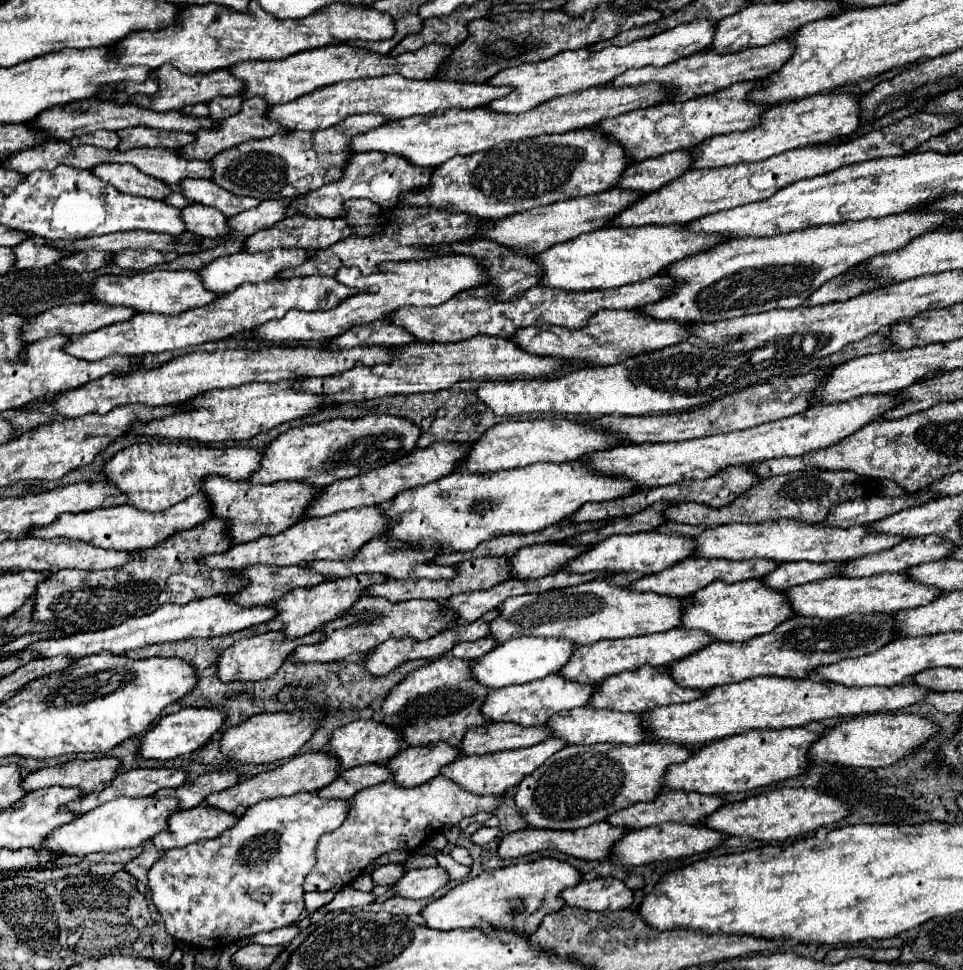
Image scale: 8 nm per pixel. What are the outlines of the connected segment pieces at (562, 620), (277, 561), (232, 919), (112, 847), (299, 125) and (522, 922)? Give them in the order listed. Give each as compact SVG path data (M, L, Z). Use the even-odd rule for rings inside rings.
M596 579L576 587L510 597L500 607L498 619L492 621L492 637L500 643L522 635L568 637L578 645L590 645L600 639L660 633L678 627L676 621L680 621L680 601L682 599L658 593L636 593L628 587L618 587Z
M364 507L352 509L348 513L334 513L328 517L304 519L280 535L260 537L250 543L232 545L226 553L208 555L200 559L200 563L216 569L242 571L252 565L306 565L318 559L354 559L362 545L384 533L384 513L380 513L380 509L382 507Z
M316 793L266 799L250 807L240 821L220 837L166 851L164 857L148 871L148 885L152 889L152 901L166 923L168 935L178 941L186 941L188 945L216 947L296 923L304 909L302 883L316 865L316 841L320 835L338 829L346 819L348 809L348 799L324 799Z
M118 797L114 801L108 801L106 805L100 805L92 809L90 813L84 813L76 821L58 827L46 841L44 849L50 849L58 853L60 857L86 857L90 853L110 853L118 849L128 849L128 847L138 847L146 841L150 841L156 833L168 829L168 815L176 813L180 809L176 797L140 797L140 799L130 799L130 797Z
M386 75L378 79L366 79L366 81L344 81L336 83L332 87L318 89L306 97L300 97L298 101L284 103L284 105L272 105L268 111L268 117L272 121L278 121L290 131L316 131L316 129L328 129L338 125L350 115L358 113L374 113L380 111L388 119L406 119L412 115L426 115L434 113L436 109L474 109L484 107L492 103L494 99L506 97L512 91L512 87L494 87L490 83L462 83L462 81L444 81L444 79L430 79L430 81L412 81L400 75Z
M542 857L532 863L516 863L460 883L448 895L428 903L422 917L426 919L428 927L440 931L472 929L480 919L484 919L496 927L512 929L518 935L532 935L540 927L544 915L564 907L560 893L566 887L580 883L580 879L582 873L576 867L552 857Z

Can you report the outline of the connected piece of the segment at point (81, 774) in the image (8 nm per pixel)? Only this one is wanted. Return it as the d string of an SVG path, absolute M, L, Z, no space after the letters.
M102 757L92 761L68 761L58 767L46 767L24 777L24 789L36 791L42 787L78 787L84 793L106 789L118 775L120 761L116 757Z

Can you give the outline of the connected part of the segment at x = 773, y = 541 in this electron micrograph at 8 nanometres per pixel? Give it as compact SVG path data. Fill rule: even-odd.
M764 521L764 525L720 525L704 531L696 537L696 555L708 559L774 559L784 561L838 561L846 563L870 553L890 549L904 541L904 537L884 537L884 533L868 533L868 525L830 529L826 525L804 525L802 521Z

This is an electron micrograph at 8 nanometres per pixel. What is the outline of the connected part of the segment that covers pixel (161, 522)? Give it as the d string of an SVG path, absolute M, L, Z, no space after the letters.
M196 493L188 497L186 501L160 511L160 513L148 513L140 511L130 505L116 505L110 509L96 509L88 513L78 513L78 515L68 515L64 513L58 521L44 529L36 529L34 535L52 535L52 537L66 537L66 539L80 539L86 543L92 543L96 547L104 549L126 549L126 551L136 551L136 549L150 549L166 541L178 531L188 531L194 529L196 525L208 521L212 517L212 509L208 507L208 497L204 493Z

